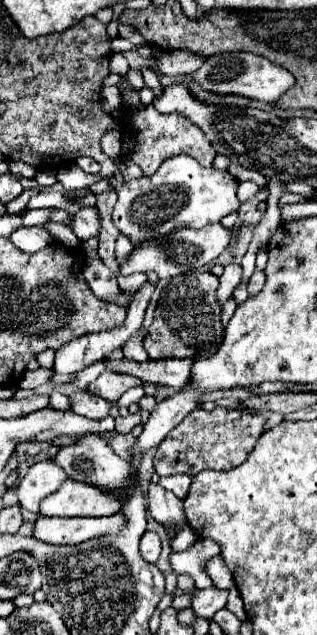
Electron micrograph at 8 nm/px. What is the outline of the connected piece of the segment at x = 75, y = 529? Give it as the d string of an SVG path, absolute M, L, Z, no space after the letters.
M122 513L110 517L38 517L34 537L50 545L80 545L90 539L120 535L124 527Z

